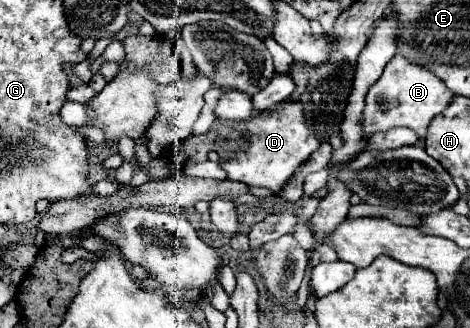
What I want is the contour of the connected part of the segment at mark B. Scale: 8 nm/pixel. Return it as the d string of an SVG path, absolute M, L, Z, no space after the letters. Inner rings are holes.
M396 54L386 64L382 78L378 78L378 82L370 88L366 96L364 132L372 134L378 130L390 130L390 128L404 126L404 128L414 130L420 138L424 138L428 124L432 122L434 116L438 116L452 102L452 96L454 94L446 88L446 84L442 84L442 80L434 72Z

